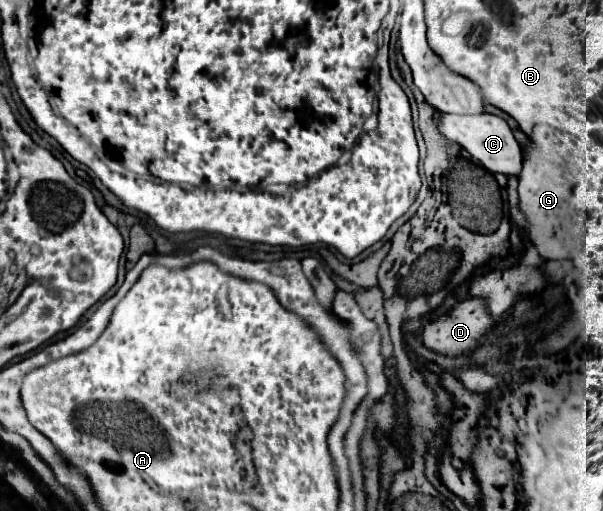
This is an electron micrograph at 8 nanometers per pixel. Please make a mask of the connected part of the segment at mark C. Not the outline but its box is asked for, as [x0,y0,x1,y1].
[438,113,522,175]

